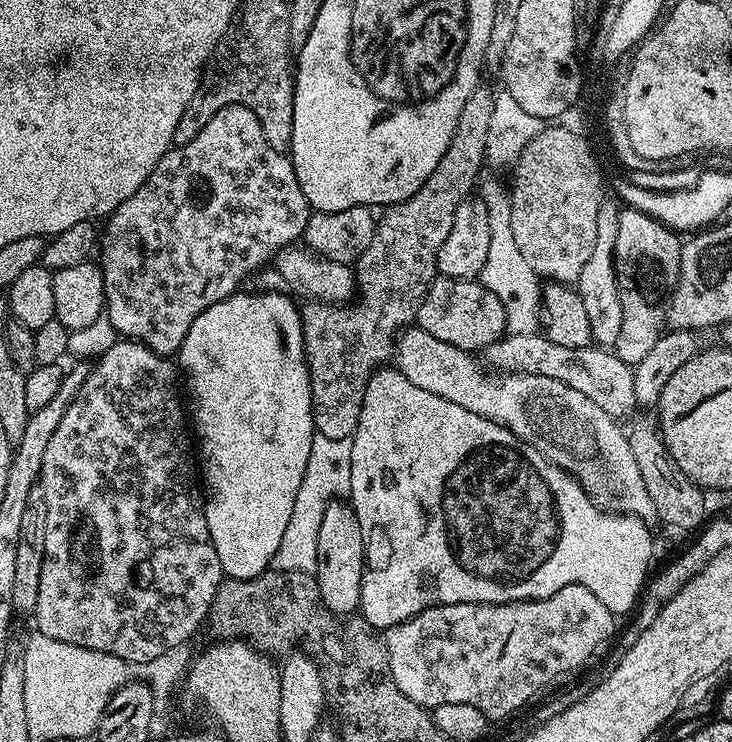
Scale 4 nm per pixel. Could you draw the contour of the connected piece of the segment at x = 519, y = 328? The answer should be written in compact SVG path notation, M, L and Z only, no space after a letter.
M485 177L479 183L478 198L486 206L490 223L489 251L478 279L484 288L490 289L502 302L506 312L505 327L510 334L537 332L542 324L542 284L515 245L514 232L510 227L511 193L505 183L503 186L500 181Z

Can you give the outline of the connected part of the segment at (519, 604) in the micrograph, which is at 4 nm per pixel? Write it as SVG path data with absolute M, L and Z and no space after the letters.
M571 584L570 586L562 586L562 590L558 590L558 594L550 594L550 598L542 598L541 600L512 600L509 604L458 602L457 604L439 604L433 608L427 608L416 616L411 616L406 622L387 629L383 633L384 640L382 636L382 648L386 653L390 674L398 686L398 690L402 690L402 694L406 698L418 702L429 710L442 706L446 702L466 702L470 706L478 706L478 710L482 710L482 714L486 714L489 721L496 722L503 716L518 711L523 704L530 703L551 680L558 679L563 672L568 672L571 668L582 667L611 638L616 624L618 624L617 617L613 616L610 610L606 610L606 606L602 606L602 602L598 602L598 598L594 598L594 594L590 594L590 590L586 590L586 586Z

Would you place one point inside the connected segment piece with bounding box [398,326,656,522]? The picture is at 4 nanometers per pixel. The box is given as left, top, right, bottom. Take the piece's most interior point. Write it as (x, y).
(574, 433)

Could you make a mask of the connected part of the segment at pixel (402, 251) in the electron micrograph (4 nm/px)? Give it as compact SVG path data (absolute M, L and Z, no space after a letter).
M476 87L470 98L466 98L462 114L458 114L458 126L454 126L454 138L450 138L446 154L442 154L438 166L434 166L434 174L430 174L430 178L426 178L426 182L422 182L422 186L418 186L418 190L410 194L410 198L406 198L401 204L389 204L381 211L384 213L379 213L370 246L366 246L364 253L354 261L358 299L347 306L308 302L300 308L304 360L308 364L308 377L312 387L312 423L319 435L339 440L351 437L358 426L368 379L377 368L391 361L388 359L392 356L392 348L394 352L394 341L398 333L415 321L416 308L428 293L428 285L438 275L436 270L438 250L442 242L446 242L446 234L450 234L450 226L454 222L454 210L458 210L458 202L467 200L473 195L481 179L480 167L486 164L487 134L490 114L494 109L493 95L493 89Z

